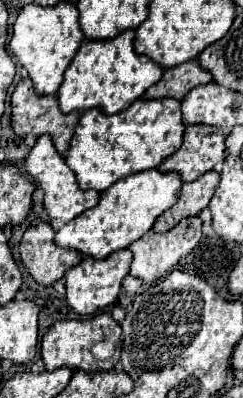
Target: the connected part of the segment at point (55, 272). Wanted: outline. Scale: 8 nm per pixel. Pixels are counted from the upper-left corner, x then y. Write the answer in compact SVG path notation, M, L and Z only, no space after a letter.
M38 223L24 231L20 259L30 277L40 285L52 285L62 279L70 267L82 261L80 253L54 245L54 229L48 223Z

